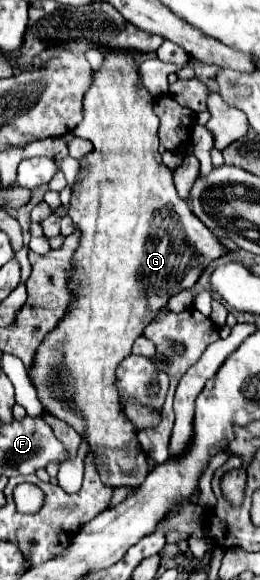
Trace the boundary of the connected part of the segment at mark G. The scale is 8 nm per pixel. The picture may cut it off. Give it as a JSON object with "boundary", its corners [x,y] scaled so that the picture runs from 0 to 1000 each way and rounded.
{"boundary":[[[488,91],[404,95],[396,112],[358,122],[350,150],[319,164],[319,209],[273,226],[288,236],[342,240],[358,247],[358,260],[304,278],[312,295],[258,360],[288,395],[312,398],[304,426],[281,440],[273,481],[258,488],[281,522],[212,571],[165,584],[112,636],[112,657],[142,674],[142,688],[165,695],[165,709],[258,726],[312,753],[335,747],[335,774],[365,788],[381,822],[427,843],[527,843],[573,816],[565,784],[550,784],[527,760],[527,740],[481,719],[442,667],[450,629],[504,609],[512,588],[642,526],[642,519],[688,502],[735,498],[788,460],[881,433],[842,419],[819,398],[804,398],[742,371],[719,347],[681,336],[665,295],[619,278],[604,222],[612,202],[588,195],[588,167],[535,136],[519,102]]]}

